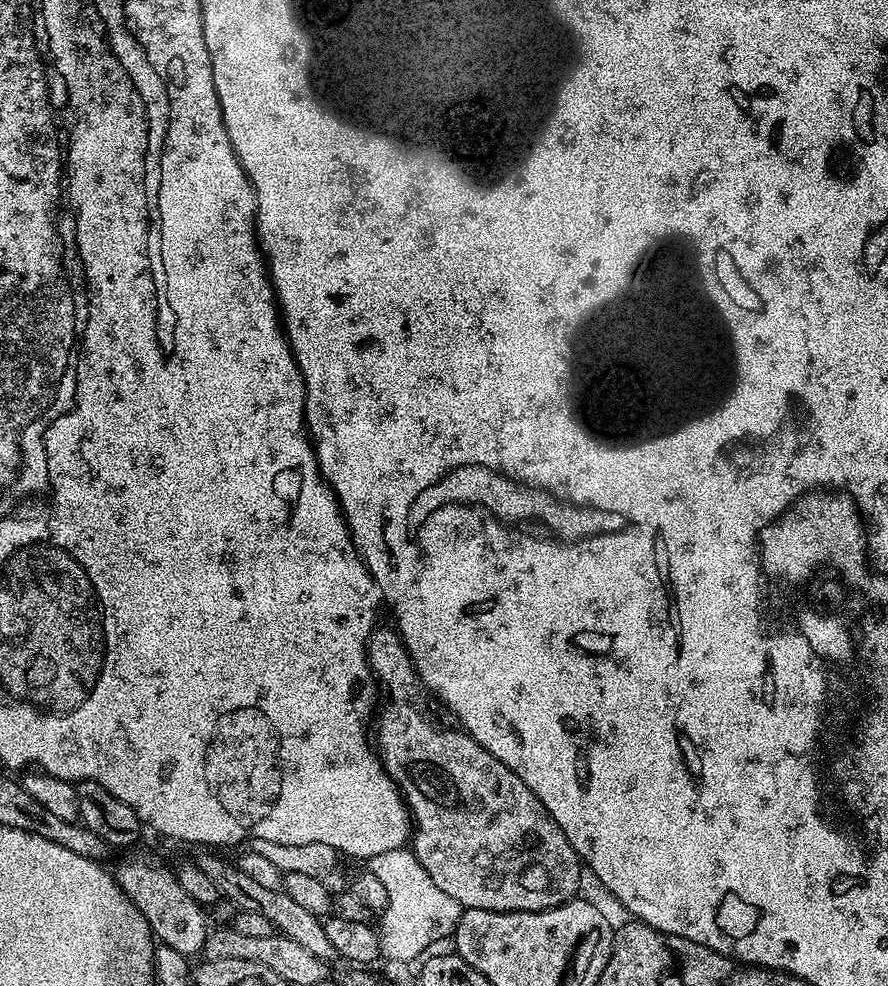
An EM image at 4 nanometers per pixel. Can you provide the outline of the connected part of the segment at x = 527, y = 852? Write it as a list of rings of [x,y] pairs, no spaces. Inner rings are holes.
[[[390,626],[380,627],[373,629],[365,653],[379,687],[388,691],[392,701],[381,712],[379,709],[374,724],[374,744],[385,770],[392,776],[408,811],[412,813],[414,831],[410,837],[410,848],[418,862],[435,885],[456,899],[463,909],[541,912],[573,899],[579,893],[576,891],[580,888],[582,861],[574,846],[570,846],[566,834],[562,834],[542,802],[538,802],[530,786],[526,786],[514,770],[498,762],[494,754],[474,742],[467,732],[455,727],[439,728],[418,705],[408,701],[408,692],[418,688],[416,668],[399,633]]]

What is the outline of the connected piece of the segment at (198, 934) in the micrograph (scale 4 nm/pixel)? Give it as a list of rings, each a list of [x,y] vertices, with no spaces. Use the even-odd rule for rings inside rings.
[[[128,856],[114,868],[114,875],[126,898],[130,898],[142,918],[146,918],[153,937],[159,943],[189,958],[199,957],[203,953],[210,931],[209,913],[205,905],[194,902],[194,898],[190,898],[190,894],[178,886],[178,878],[171,867],[159,868],[154,861],[144,856]]]

